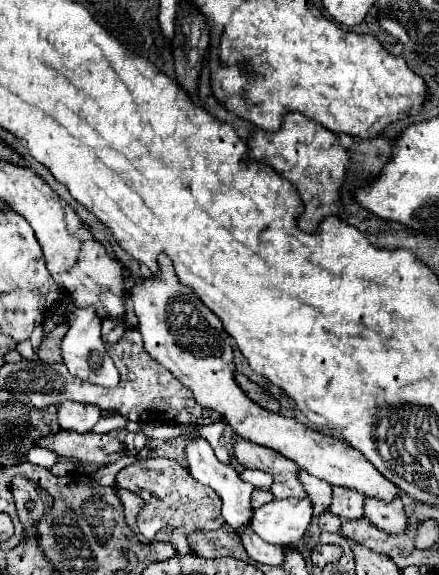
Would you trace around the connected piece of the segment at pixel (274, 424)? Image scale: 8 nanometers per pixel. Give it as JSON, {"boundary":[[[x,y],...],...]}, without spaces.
{"boundary":[[[160,256],[158,262],[160,274],[150,276],[142,284],[134,284],[132,288],[132,304],[138,316],[138,328],[148,354],[168,368],[180,382],[184,382],[184,386],[194,392],[194,398],[200,406],[222,414],[222,418],[240,438],[286,456],[308,474],[326,480],[332,486],[350,488],[364,494],[366,498],[376,498],[382,502],[392,502],[396,496],[404,496],[398,486],[384,478],[370,462],[366,462],[366,458],[362,458],[358,450],[348,446],[344,440],[306,428],[296,418],[264,410],[246,398],[246,394],[234,382],[232,338],[224,332],[220,318],[196,298],[194,290],[178,282],[166,256]]]}

